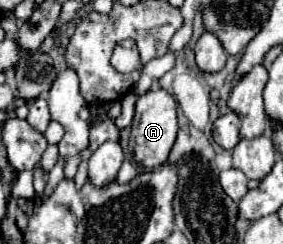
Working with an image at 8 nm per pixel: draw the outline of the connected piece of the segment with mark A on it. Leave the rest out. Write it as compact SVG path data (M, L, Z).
M163 89L147 91L145 95L141 95L137 99L129 147L133 149L133 157L141 167L155 169L167 161L167 155L169 155L169 151L175 143L175 135L177 135L177 111L175 109L177 109L175 99Z

